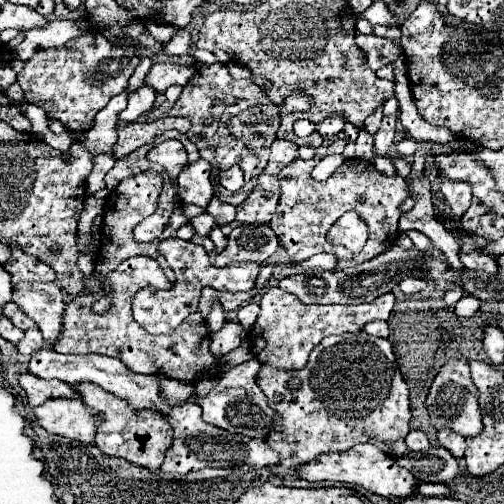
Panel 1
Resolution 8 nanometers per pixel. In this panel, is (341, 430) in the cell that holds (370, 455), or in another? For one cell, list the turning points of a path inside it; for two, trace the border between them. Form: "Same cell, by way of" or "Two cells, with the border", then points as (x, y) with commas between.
Two cells, with the border (301, 467), (312, 462), (321, 454), (342, 452), (362, 443), (374, 444), (377, 448), (385, 451), (385, 454), (389, 454), (389, 456), (396, 459)

